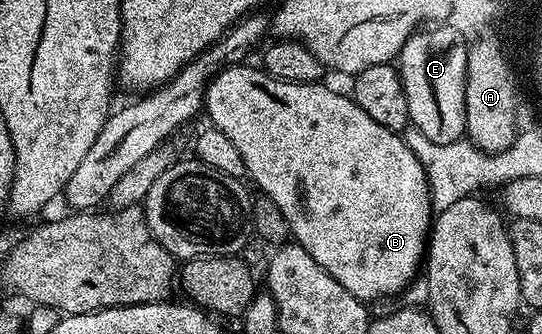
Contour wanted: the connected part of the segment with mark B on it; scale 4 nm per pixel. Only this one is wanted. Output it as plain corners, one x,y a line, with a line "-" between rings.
249,64
228,65
208,82
205,113
211,116
210,124
216,129
225,131
225,135
229,135
230,141
236,145
237,152
241,154
241,159
245,159
247,177
255,180
255,185
259,188
258,192
262,196
273,199
273,203
277,203
277,211
285,215
285,223
291,228
291,237
301,247
305,247
305,251
309,251
309,255
313,255
313,259
317,259
317,263
321,263
321,267
325,267
325,271
333,275
333,279
337,279
337,283
341,283
345,291
349,291
358,301
364,303
375,303
380,299
394,298
402,294
415,281
424,264
433,224
427,176
417,155
413,155
411,148
403,142
402,136
396,130
385,128
381,123
377,123
377,119
369,119
369,115
365,115
365,111
361,111
361,107
355,102
354,96
347,94
346,97
345,94
330,89
327,83
282,81
269,75
262,67
255,66
254,69

